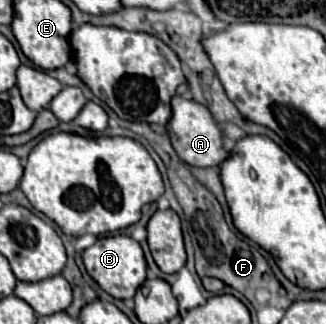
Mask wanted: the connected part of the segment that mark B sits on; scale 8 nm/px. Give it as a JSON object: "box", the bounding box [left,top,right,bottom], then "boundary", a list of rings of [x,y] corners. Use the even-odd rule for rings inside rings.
{"box":[82,234,146,300],"boundary":[[[126,234],[98,238],[90,248],[82,252],[82,262],[90,278],[114,298],[122,298],[122,300],[134,298],[138,286],[146,280],[146,260],[144,260],[142,248],[134,238]]]}

